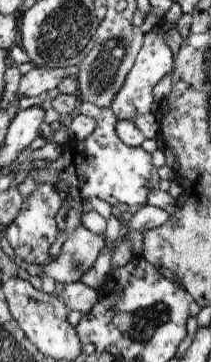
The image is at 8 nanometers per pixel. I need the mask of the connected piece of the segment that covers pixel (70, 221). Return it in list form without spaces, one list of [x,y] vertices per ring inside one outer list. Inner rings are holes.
[[[81,100],[79,112],[88,115],[96,121],[95,129],[85,140],[79,141],[77,137],[70,136],[66,144],[61,145],[62,154],[55,160],[44,160],[44,167],[36,167],[35,162],[29,168],[23,180],[17,185],[21,199],[27,199],[37,186],[51,184],[62,196],[61,208],[55,213],[58,231],[64,231],[68,238],[73,230],[81,225],[81,217],[89,209],[89,201],[93,197],[115,205],[146,205],[147,195],[151,191],[159,190],[159,174],[152,162],[152,155],[142,147],[130,147],[115,134],[115,118],[113,112],[107,107],[99,107],[90,101]],[[61,182],[69,184],[68,191],[59,191]],[[68,200],[72,205],[67,205]]]

